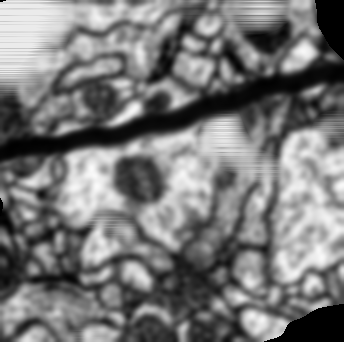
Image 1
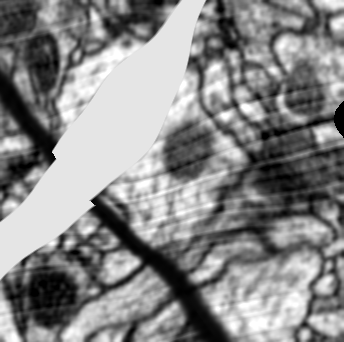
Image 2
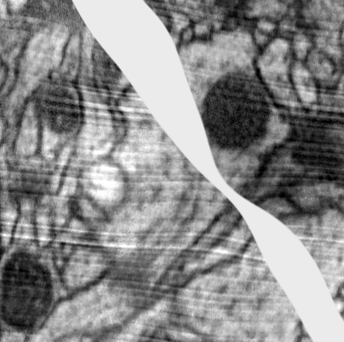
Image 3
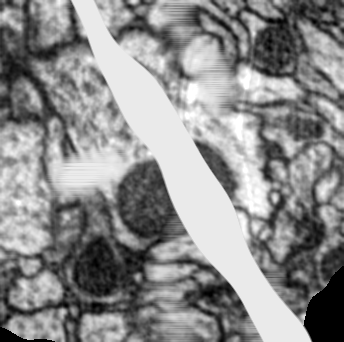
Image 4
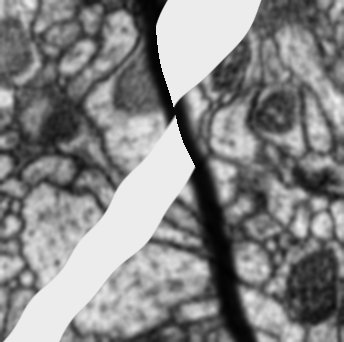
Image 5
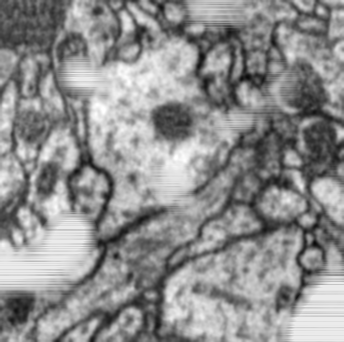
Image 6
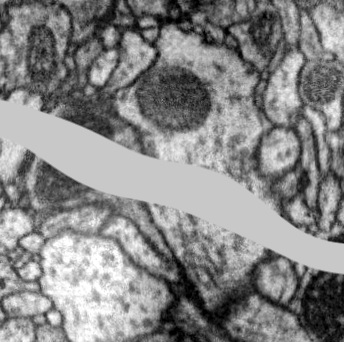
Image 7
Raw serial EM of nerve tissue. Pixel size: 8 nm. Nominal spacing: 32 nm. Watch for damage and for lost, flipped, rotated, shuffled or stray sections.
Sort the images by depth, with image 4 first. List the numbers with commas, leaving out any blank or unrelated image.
4, 7, 3, 5, 2, 1, 6

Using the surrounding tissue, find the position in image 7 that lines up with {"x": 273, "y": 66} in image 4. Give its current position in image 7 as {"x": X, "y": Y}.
{"x": 306, "y": 75}

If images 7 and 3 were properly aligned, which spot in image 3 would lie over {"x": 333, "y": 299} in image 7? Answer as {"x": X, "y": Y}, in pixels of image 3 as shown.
{"x": 21, "y": 285}

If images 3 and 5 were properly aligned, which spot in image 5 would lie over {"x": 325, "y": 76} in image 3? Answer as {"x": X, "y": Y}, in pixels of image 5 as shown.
{"x": 53, "y": 44}

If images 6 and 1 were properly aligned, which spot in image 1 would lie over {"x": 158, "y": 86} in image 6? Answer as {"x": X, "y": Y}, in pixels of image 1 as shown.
{"x": 99, "y": 177}

